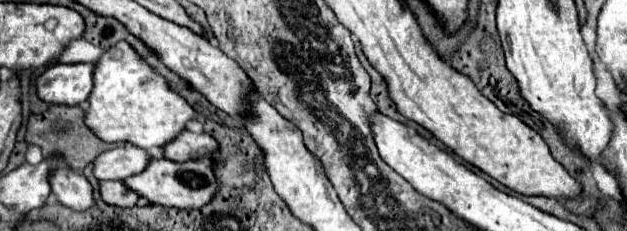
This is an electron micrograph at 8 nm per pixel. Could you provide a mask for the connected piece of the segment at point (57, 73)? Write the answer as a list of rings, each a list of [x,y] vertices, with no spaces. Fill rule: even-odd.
[[[93,63],[47,67],[37,79],[37,95],[53,105],[79,105],[87,101],[93,89]]]

